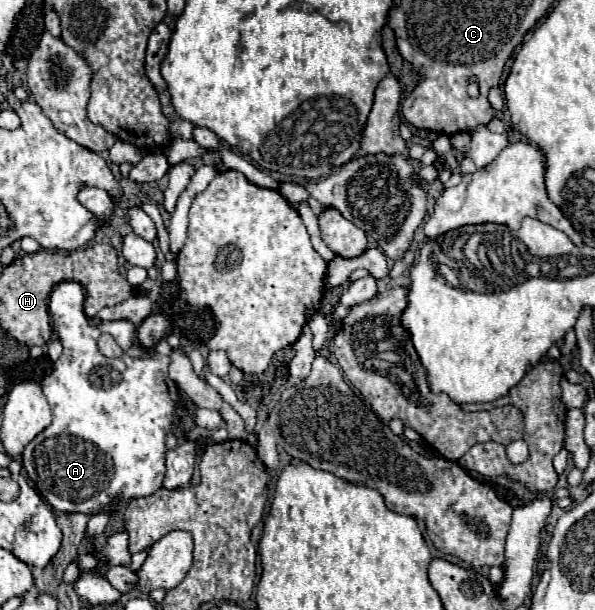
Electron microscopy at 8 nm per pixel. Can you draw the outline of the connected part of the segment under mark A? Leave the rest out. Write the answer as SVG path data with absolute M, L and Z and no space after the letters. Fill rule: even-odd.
M64 281L64 283L58 283L50 293L48 311L64 351L54 363L52 373L44 377L44 381L40 383L42 393L52 407L52 423L42 433L38 433L34 441L26 445L26 449L22 451L22 463L34 485L36 485L36 479L34 479L34 467L36 467L36 475L40 483L36 485L36 491L52 505L52 509L64 511L64 513L94 515L98 511L102 513L116 497L118 499L118 503L114 503L114 513L116 513L124 509L130 499L148 497L162 487L162 479L166 471L164 455L168 451L166 435L172 429L172 415L178 399L178 389L174 381L170 381L168 377L172 347L166 343L166 339L162 339L154 347L156 351L154 357L144 357L144 359L130 357L128 349L136 341L134 337L136 325L128 319L120 319L120 321L100 323L100 327L92 327L88 323L88 317L84 315L82 305L84 305L84 289L80 283ZM100 333L110 333L116 339L116 343L124 351L122 357L112 359L112 357L104 357L98 351L96 339Z

